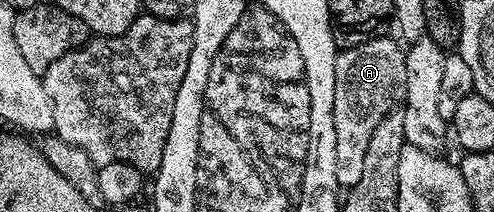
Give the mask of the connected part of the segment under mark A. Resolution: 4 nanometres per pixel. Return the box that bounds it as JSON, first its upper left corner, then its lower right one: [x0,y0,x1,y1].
[333,39,407,189]

